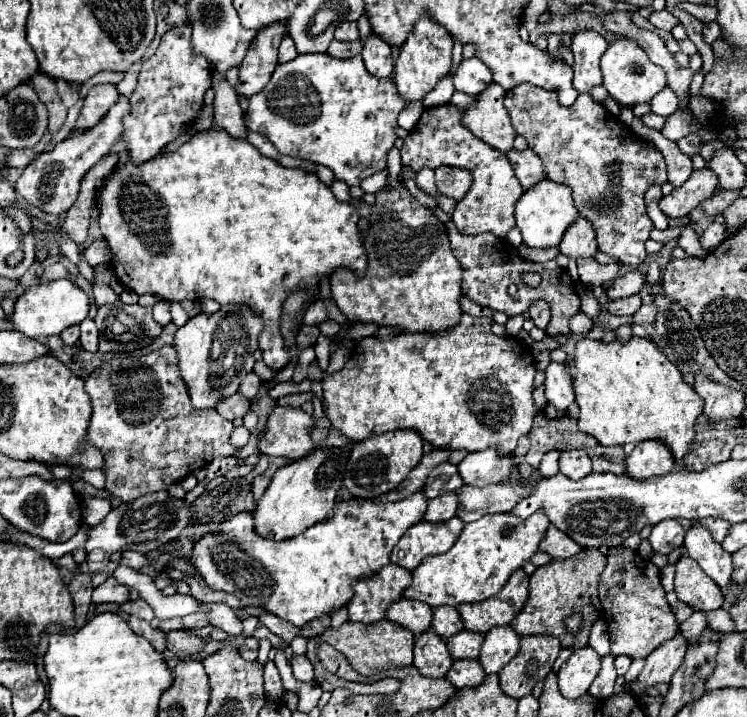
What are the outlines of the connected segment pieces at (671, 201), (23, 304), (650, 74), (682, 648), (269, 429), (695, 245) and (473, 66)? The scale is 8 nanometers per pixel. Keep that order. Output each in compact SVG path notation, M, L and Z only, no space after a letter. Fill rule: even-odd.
M694 169L690 179L682 187L676 187L670 195L660 199L660 209L668 217L684 217L706 197L710 197L716 191L716 187L718 177L714 177L712 169Z
M56 279L56 281L46 281L28 287L14 303L14 311L8 315L10 323L14 329L24 333L26 337L38 339L38 337L48 337L48 335L60 335L62 329L82 323L88 315L88 295L74 285L70 279Z
M626 37L616 39L608 45L606 53L600 59L600 69L604 77L604 87L608 89L610 97L614 97L620 105L626 105L626 107L652 101L652 97L666 87L666 77L662 69L648 59L646 51L642 51L642 47L636 45L636 41L630 41Z
M678 631L670 641L664 641L646 657L646 667L642 669L638 681L626 685L628 693L638 693L642 687L656 683L668 683L686 655L686 637Z
M276 405L264 423L264 435L258 439L260 453L282 455L296 461L314 449L310 439L312 417L300 407Z
M691 227L683 228L680 236L678 237L678 245L686 251L686 253L690 253L690 255L694 255L694 257L702 257L702 255L706 255L706 251L700 247L700 243L698 243L698 235Z
M478 57L462 59L458 69L450 77L454 81L454 87L468 95L478 95L486 89L488 83L492 83L492 71Z

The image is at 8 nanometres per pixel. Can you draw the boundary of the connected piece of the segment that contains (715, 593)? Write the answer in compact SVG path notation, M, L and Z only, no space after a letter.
M686 553L676 561L674 593L696 611L720 609L724 603L718 585L714 585L714 581L710 581L710 577L706 577L706 573L686 557Z

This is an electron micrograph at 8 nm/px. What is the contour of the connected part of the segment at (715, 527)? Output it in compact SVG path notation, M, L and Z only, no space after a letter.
M706 519L706 521L702 521L708 529L710 529L710 533L712 533L712 537L714 537L714 541L718 541L718 543L722 543L724 541L724 537L726 537L726 533L730 531L730 523L728 521L722 521L722 519Z

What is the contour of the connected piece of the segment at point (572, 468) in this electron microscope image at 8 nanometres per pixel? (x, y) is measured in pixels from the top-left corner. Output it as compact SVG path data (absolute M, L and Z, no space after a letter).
M584 449L562 451L560 455L560 473L572 479L582 479L592 471L592 461Z

